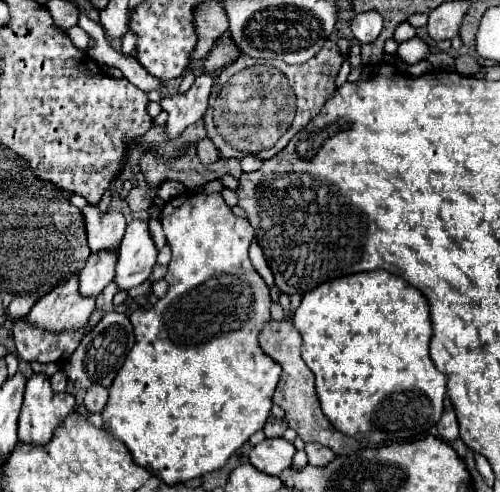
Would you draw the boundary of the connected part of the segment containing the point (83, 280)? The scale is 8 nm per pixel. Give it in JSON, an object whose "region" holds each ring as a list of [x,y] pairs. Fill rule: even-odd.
{"region":[[[92,252],[90,260],[80,272],[80,292],[82,296],[96,298],[108,282],[114,280],[118,254],[116,252]]]}

